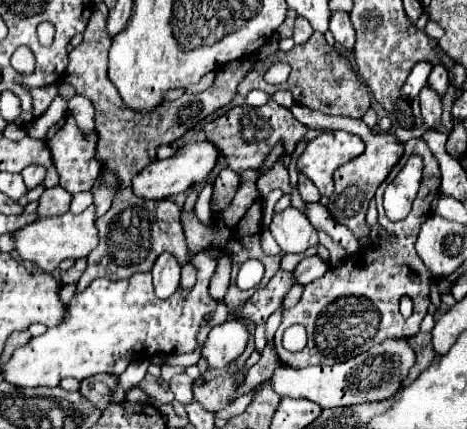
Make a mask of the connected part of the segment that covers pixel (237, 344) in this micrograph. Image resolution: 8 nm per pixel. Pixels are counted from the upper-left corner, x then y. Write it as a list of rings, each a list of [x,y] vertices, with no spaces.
[[[227,319],[225,323],[211,329],[207,343],[203,347],[203,357],[209,369],[221,371],[231,361],[235,361],[247,347],[249,327],[239,319]]]

